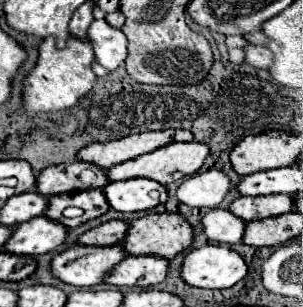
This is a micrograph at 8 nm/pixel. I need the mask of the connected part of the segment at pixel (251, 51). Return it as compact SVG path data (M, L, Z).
M250 44L250 46L244 48L244 52L246 52L246 62L256 66L256 68L266 68L268 70L274 62L274 54L266 46Z

